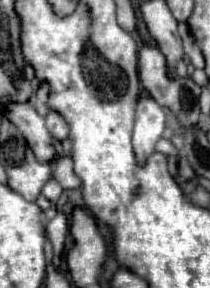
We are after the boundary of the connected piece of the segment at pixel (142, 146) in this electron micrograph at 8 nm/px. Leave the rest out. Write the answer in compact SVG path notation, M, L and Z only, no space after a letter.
M151 96L139 98L133 130L133 148L139 164L143 164L145 158L155 152L155 144L161 138L163 128L165 128L165 110Z

